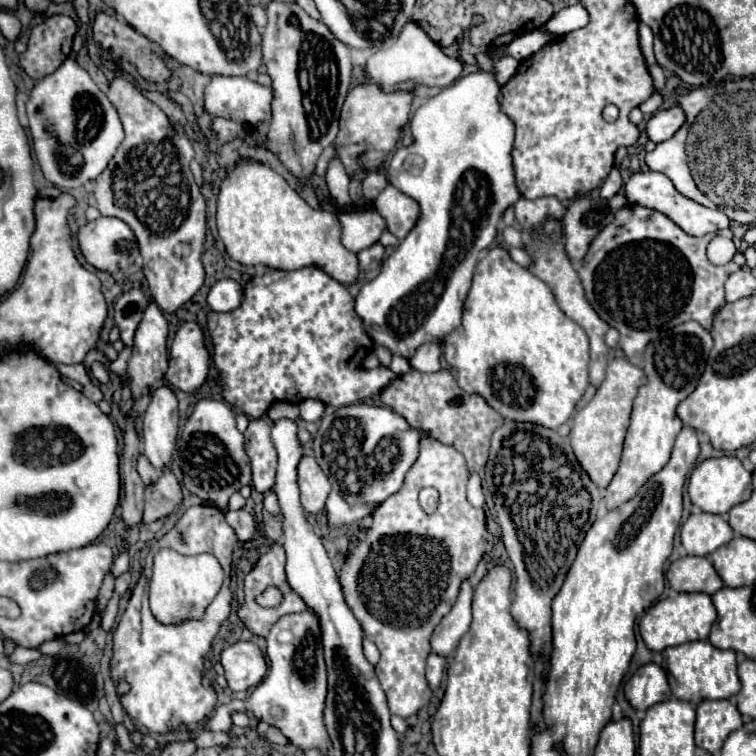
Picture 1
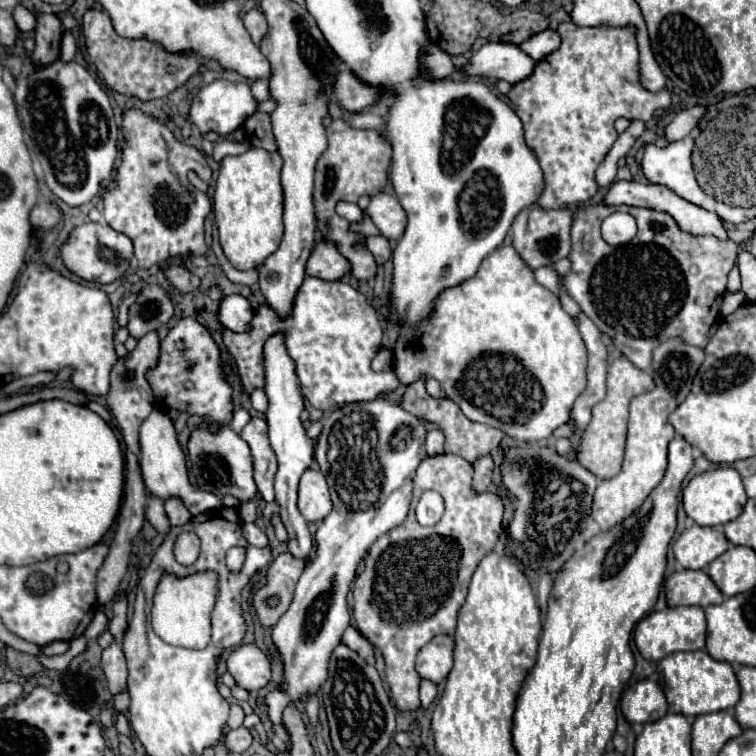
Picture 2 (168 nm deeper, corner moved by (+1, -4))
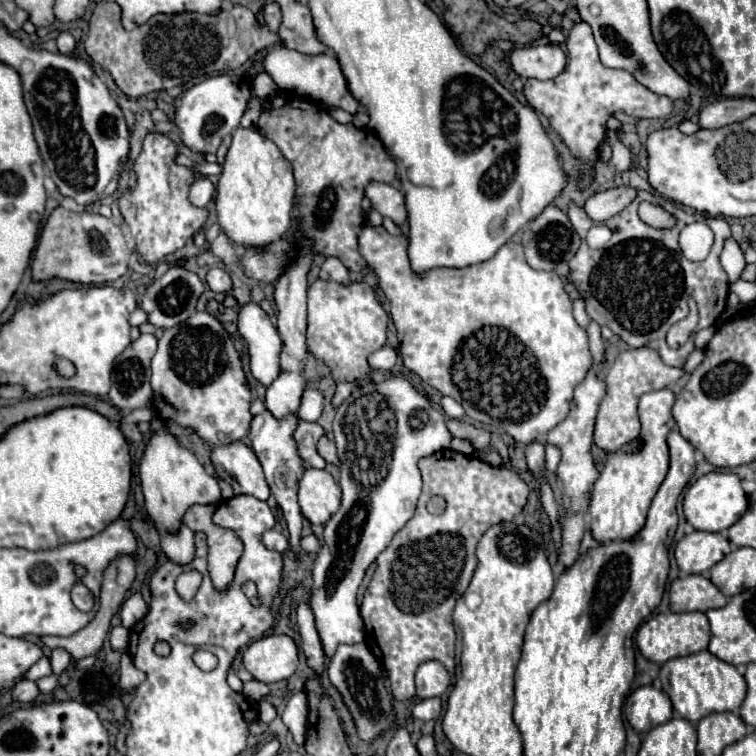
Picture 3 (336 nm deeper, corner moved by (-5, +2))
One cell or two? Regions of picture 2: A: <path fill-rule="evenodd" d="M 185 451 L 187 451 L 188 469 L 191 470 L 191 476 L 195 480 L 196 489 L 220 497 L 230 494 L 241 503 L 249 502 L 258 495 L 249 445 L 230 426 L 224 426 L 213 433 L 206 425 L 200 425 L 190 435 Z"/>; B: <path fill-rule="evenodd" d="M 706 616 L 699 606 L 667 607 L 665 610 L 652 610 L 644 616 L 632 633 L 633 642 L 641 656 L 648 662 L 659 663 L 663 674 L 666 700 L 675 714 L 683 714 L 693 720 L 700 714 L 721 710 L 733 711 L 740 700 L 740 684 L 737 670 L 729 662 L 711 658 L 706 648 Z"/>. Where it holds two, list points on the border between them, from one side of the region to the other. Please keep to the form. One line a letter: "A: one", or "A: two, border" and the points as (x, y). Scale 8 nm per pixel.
A: one
B: two, border (703, 650), (674, 651), (665, 655), (659, 662)

